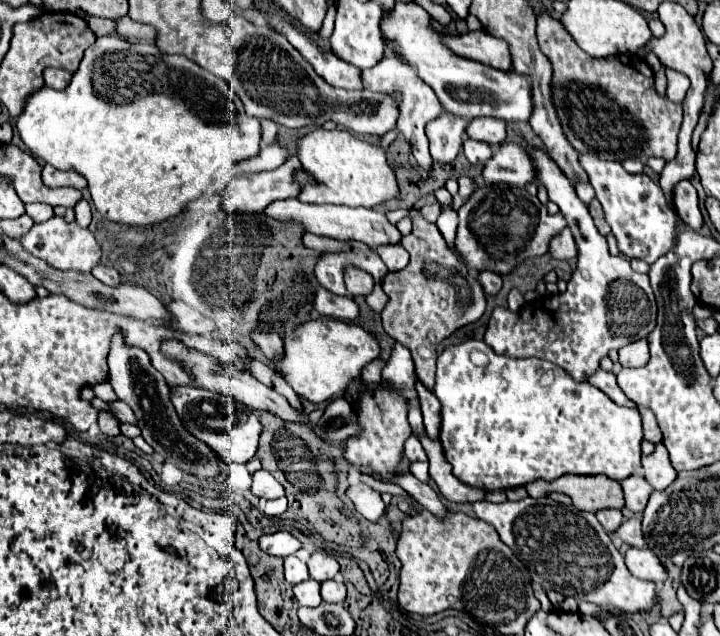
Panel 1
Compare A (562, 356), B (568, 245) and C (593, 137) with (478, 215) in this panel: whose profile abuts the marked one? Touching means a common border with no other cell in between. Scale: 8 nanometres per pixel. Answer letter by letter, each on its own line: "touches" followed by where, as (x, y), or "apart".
A: touches (564, 217)
B: touches (553, 237)
C: apart

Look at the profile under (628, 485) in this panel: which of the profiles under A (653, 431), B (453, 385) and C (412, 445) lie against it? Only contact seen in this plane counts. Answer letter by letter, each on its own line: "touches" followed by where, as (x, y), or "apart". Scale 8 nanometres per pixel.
A: apart
B: touches (630, 476)
C: apart

